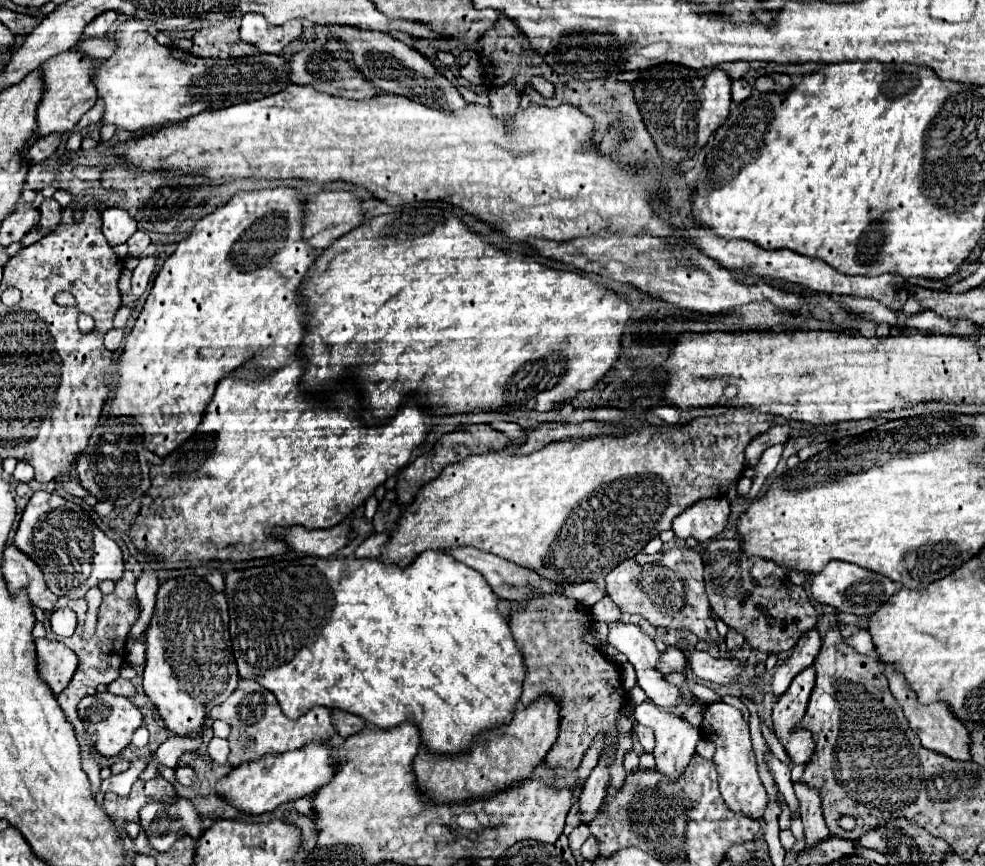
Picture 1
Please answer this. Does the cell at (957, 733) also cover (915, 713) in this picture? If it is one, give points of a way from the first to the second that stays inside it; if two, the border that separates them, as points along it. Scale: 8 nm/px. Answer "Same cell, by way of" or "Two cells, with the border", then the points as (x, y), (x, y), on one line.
Same cell, by way of (958, 730), (941, 713)

